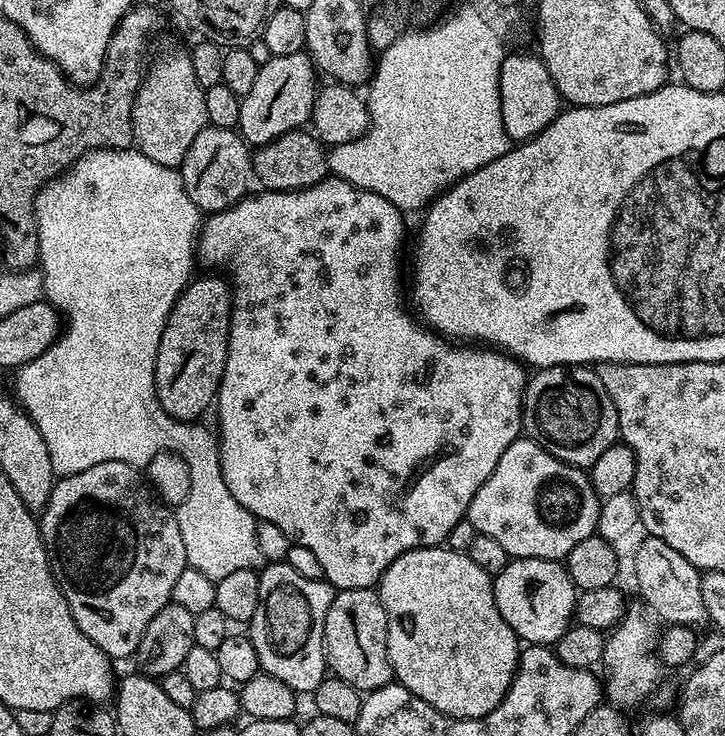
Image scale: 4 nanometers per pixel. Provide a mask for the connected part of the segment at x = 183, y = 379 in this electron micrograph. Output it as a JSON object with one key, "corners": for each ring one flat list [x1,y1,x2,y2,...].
{"corners":[[208,275,212,276,204,276,201,280,193,279,177,298,176,305,166,318,162,342,158,344,157,364,154,366,154,386,160,408,166,410,166,414,170,414,174,419,185,422,196,422,192,420,198,419,207,408,209,411,213,407,226,366,226,350,232,321,232,286,223,275]]}

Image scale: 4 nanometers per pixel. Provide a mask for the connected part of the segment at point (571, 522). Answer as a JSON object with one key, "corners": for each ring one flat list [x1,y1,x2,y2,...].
{"corners":[[521,438,506,446,506,454,498,458,498,466,494,466,494,474,482,482,478,494,468,507,467,520,481,536,495,538,504,547,509,557,546,558,563,561,582,542,582,538,590,538,596,530,600,513,601,497,592,488,589,473,583,468,575,468,572,464,554,458,535,440]]}

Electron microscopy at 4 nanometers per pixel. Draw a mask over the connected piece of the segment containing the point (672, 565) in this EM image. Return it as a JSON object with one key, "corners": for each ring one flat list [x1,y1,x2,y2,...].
{"corners":[[645,535,643,539,644,541,637,546,636,553,632,556,632,568,636,571,636,584,640,587,641,597,639,596,639,599,665,625,695,629,696,624,705,623,708,615,706,606,702,606,700,569,686,562,686,558,682,558,678,550,666,546,666,542,650,535]]}

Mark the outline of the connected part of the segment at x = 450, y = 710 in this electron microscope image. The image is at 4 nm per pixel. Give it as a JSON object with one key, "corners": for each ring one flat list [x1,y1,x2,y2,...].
{"corners":[[447,546,410,550,406,554,394,558,394,562,390,562,390,566,380,576,378,591,382,606,386,610,386,622,388,623,386,646,388,647,388,657,390,658,395,683,406,686,406,690,410,690,410,694,422,698,422,702,434,706,434,710,438,710,443,716,453,716,463,720,466,718,482,718,486,714,490,714,490,710,494,710,494,706,498,706,498,702,502,702,506,690,510,690,510,682,514,678,516,667,520,661,522,641,517,636,516,631,508,625,506,618,502,618,502,614,494,602,492,582,493,577,488,576,486,570,474,566,474,562,466,552,456,552,453,548]]}

